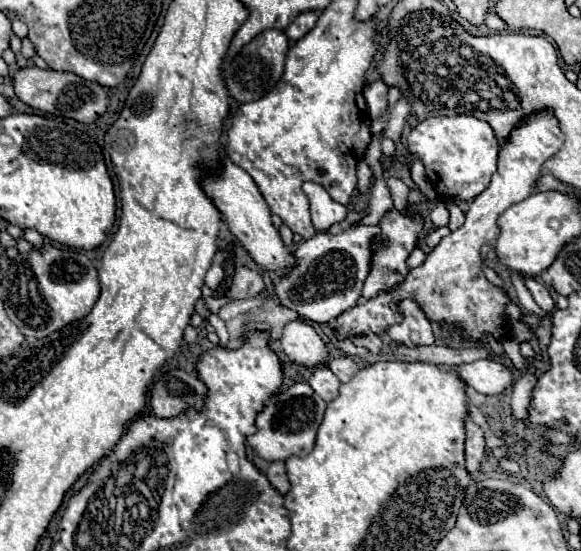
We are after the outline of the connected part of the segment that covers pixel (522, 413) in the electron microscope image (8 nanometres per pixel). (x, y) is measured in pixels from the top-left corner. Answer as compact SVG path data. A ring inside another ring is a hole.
M530 363L522 378L514 384L511 396L511 412L516 419L527 418L530 396L537 382L534 372L533 363Z

